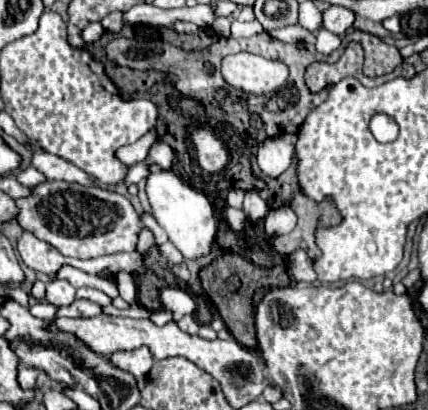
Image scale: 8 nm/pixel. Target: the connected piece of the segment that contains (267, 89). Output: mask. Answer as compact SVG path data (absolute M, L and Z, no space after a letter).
M237 52L223 58L223 78L237 90L249 94L271 94L287 80L289 70L281 62L271 62L263 56Z

